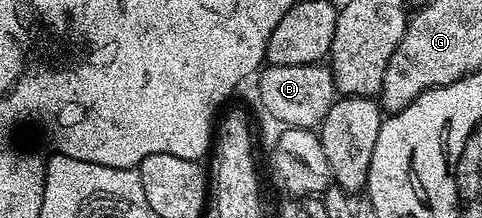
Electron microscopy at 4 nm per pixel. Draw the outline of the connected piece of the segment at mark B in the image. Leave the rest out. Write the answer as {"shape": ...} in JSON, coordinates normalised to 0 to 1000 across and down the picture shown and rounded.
{"shape":[[[672,284],[618,303],[556,294],[537,317],[531,376],[541,486],[581,564],[581,578],[600,587],[662,592],[685,486],[701,454],[687,307]]]}

